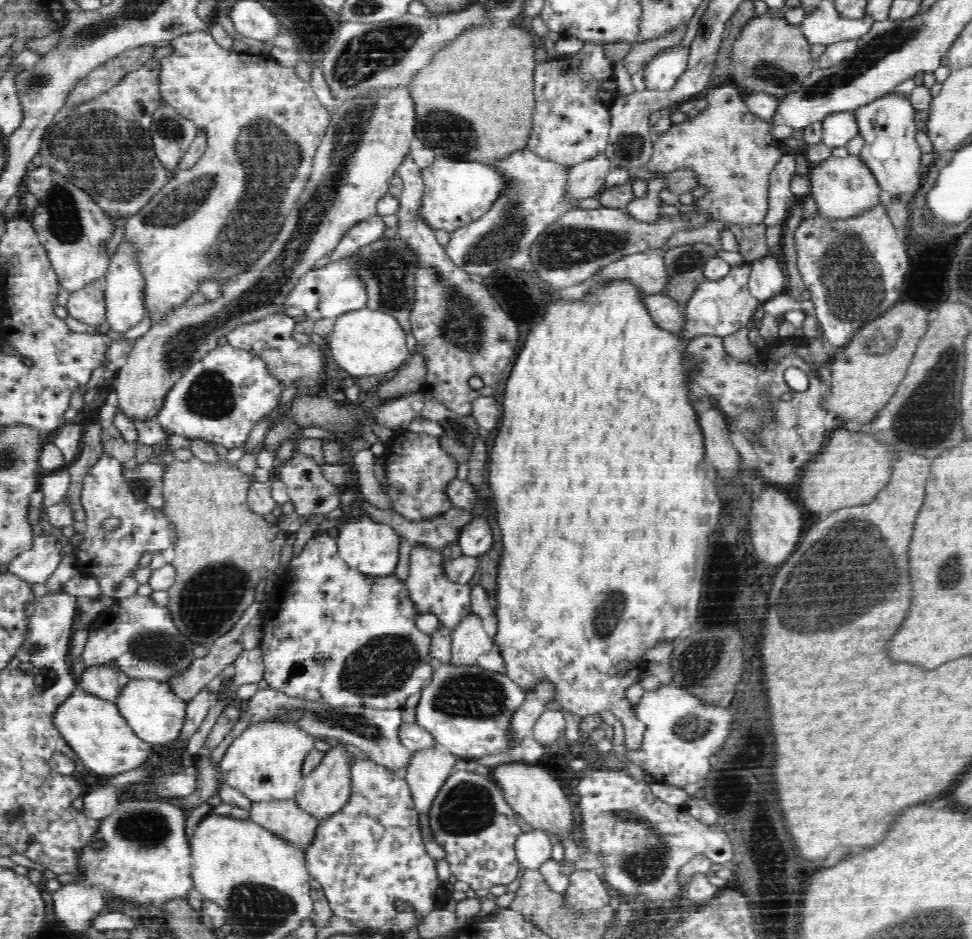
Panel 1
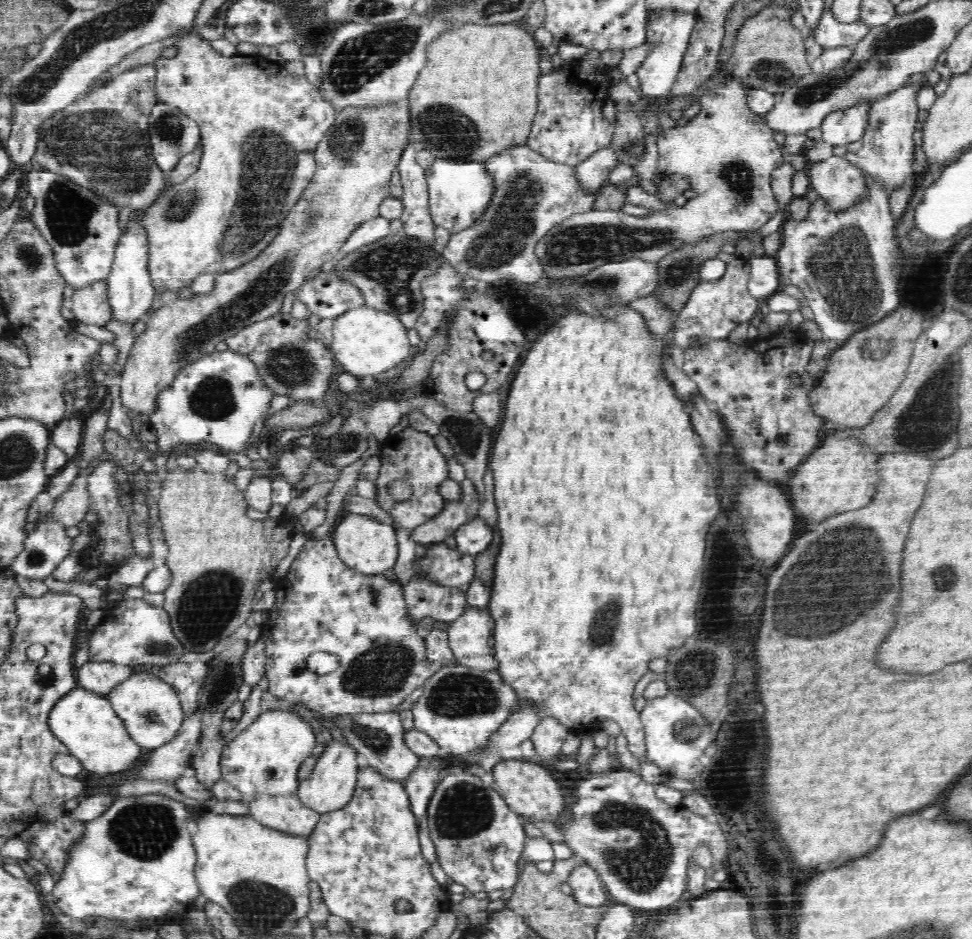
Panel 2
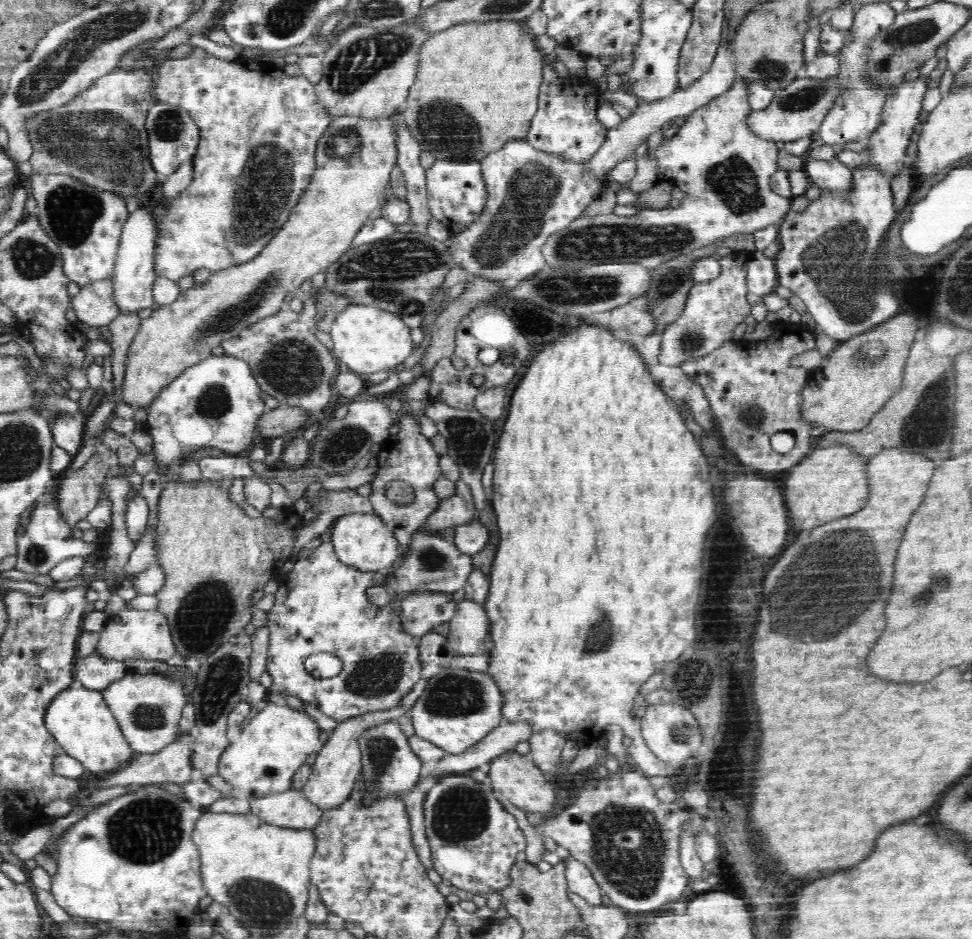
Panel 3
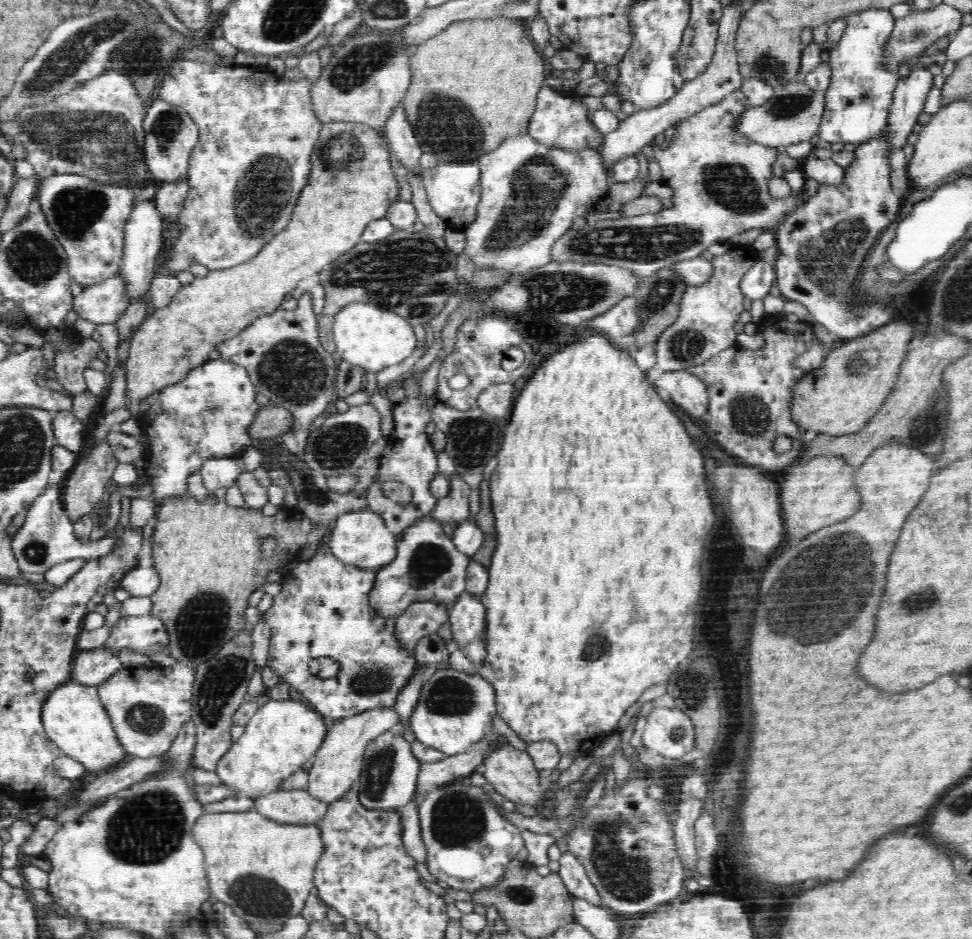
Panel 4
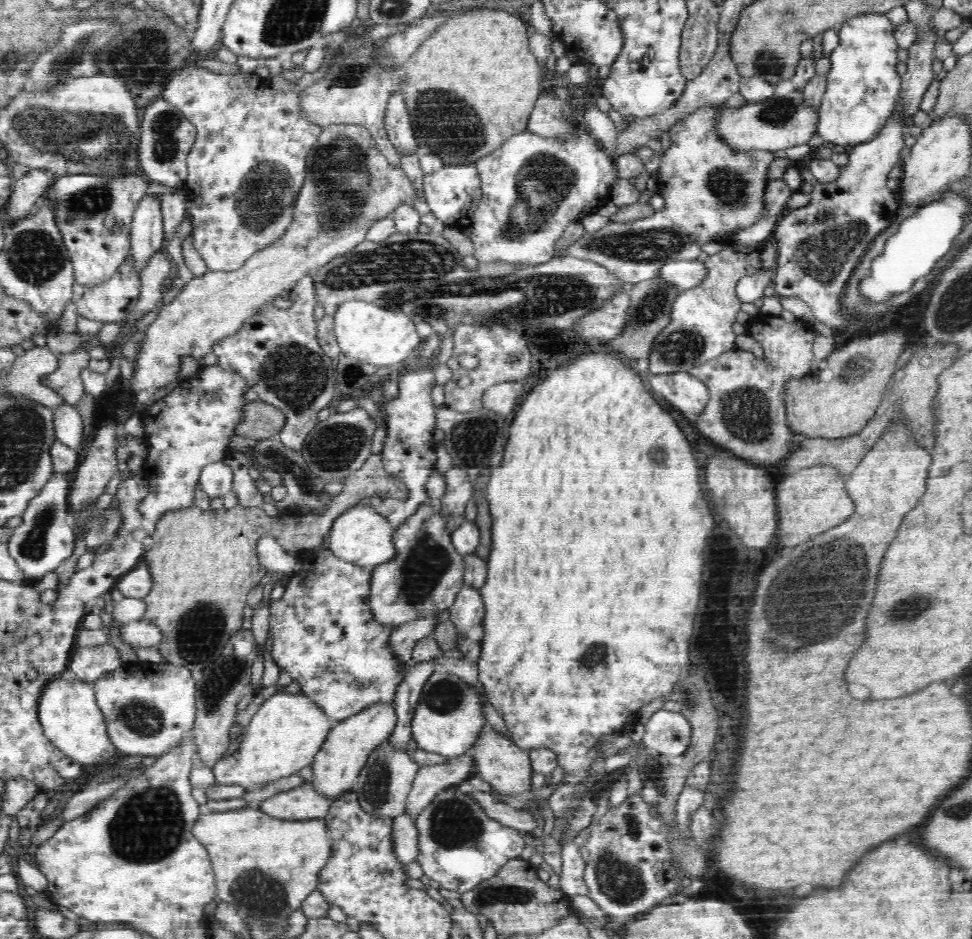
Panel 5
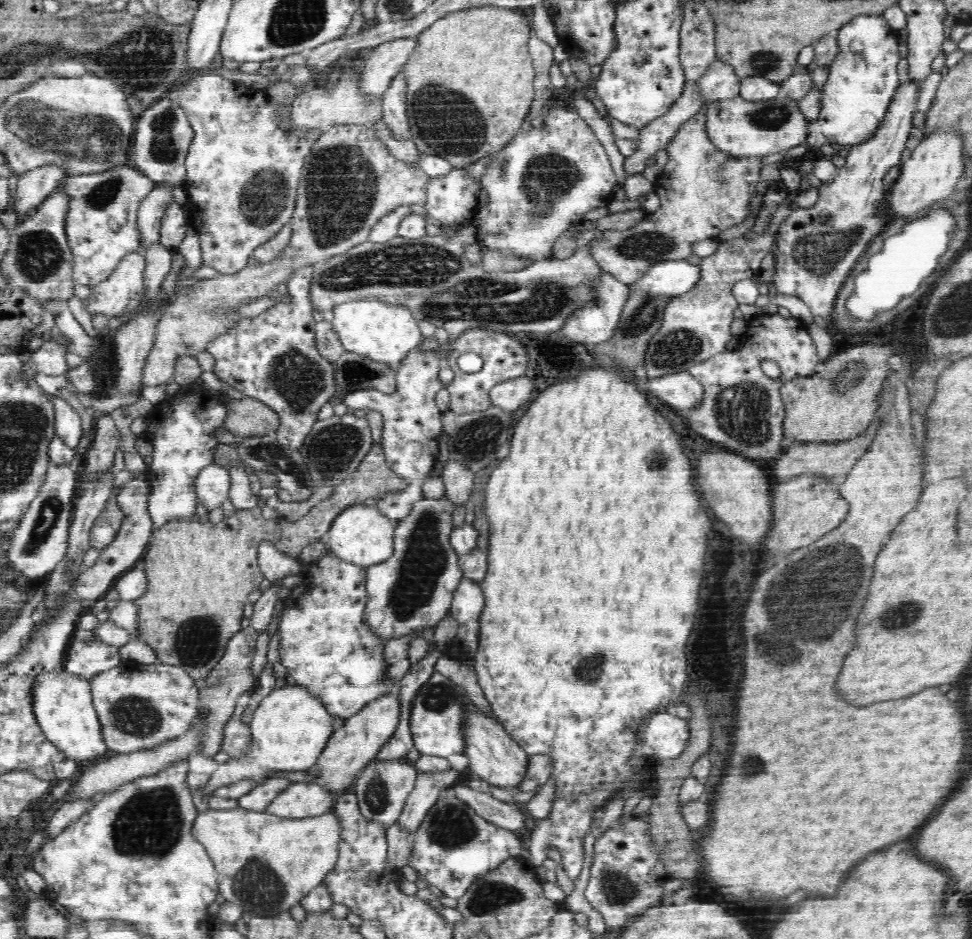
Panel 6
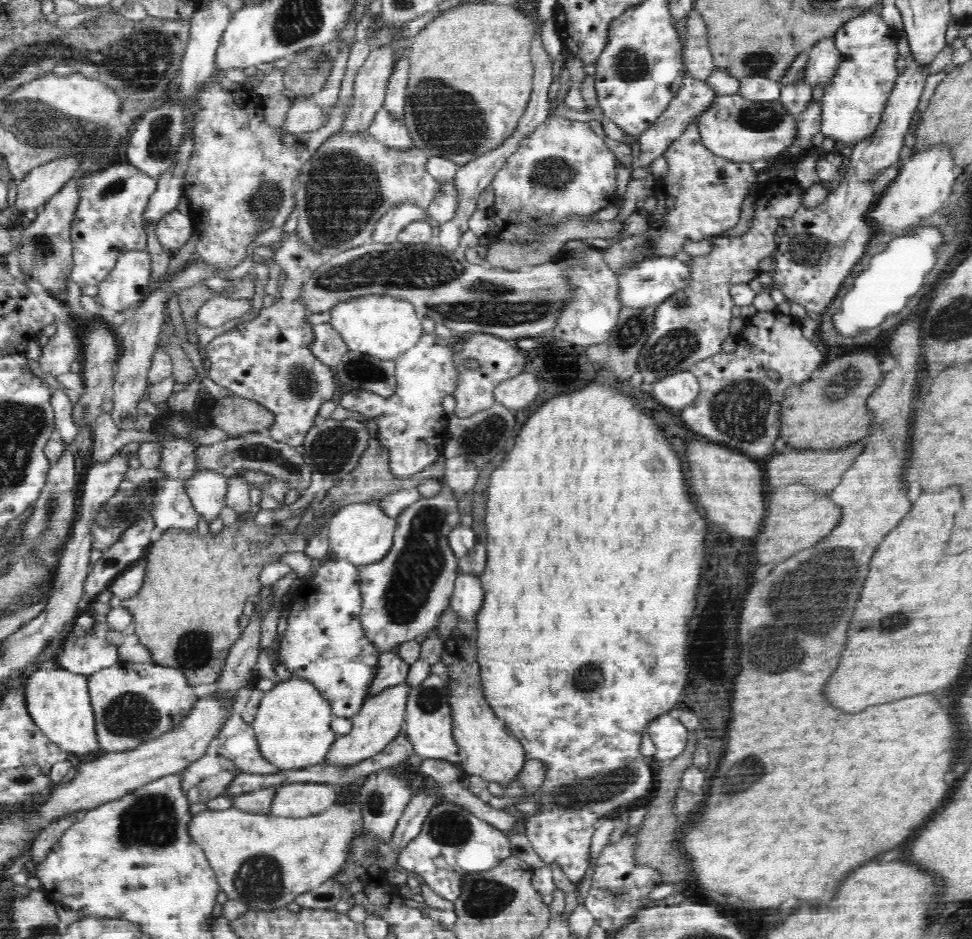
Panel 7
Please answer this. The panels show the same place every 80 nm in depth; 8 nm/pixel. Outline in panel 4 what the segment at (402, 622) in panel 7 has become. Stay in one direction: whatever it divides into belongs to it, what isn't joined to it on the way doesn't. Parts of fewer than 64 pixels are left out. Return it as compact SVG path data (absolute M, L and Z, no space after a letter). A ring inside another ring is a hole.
M430 514L410 526L397 541L397 557L382 569L376 570L377 578L369 593L369 605L381 615L399 617L414 602L450 604L465 590L470 555L457 549L446 536L442 524L432 520Z

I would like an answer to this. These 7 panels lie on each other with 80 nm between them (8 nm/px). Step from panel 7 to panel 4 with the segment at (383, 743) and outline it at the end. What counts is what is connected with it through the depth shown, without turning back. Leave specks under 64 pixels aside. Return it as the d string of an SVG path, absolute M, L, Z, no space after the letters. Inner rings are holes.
M393 708L370 709L365 713L336 721L332 728L328 729L324 742L315 754L314 765L309 771L307 793L324 805L340 801L360 779L367 743L383 731L398 727L398 722L399 714Z

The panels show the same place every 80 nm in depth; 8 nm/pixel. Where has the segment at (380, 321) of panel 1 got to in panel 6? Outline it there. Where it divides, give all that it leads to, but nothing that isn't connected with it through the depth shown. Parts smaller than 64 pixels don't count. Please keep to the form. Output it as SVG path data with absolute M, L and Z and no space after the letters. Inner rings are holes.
M370 299L356 300L336 306L329 318L347 353L358 354L359 357L367 357L379 363L399 364L422 344L420 323L403 306L383 305L382 302Z

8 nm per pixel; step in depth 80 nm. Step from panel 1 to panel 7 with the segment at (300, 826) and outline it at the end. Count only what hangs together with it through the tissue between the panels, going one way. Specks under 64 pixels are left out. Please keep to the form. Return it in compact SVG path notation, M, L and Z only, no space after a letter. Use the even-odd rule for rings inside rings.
M293 783L278 787L270 814L286 818L304 818L320 814L340 803L332 786L321 783Z

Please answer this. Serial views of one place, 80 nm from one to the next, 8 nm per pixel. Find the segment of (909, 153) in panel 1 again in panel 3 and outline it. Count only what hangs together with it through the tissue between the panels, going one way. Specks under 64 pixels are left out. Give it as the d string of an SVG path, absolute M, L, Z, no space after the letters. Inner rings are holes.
M919 76L912 82L905 82L902 80L900 84L892 86L889 89L889 96L884 106L882 106L882 118L878 124L878 128L870 134L870 142L868 148L864 148L864 152L842 150L835 154L835 158L846 166L856 168L864 165L870 169L882 169L882 173L894 172L894 174L901 173L898 162L904 158L904 154L908 152L908 144L910 144L910 136L918 124L918 116L922 112L922 100L924 100L925 93L928 88L933 85L932 81L926 82L924 76Z

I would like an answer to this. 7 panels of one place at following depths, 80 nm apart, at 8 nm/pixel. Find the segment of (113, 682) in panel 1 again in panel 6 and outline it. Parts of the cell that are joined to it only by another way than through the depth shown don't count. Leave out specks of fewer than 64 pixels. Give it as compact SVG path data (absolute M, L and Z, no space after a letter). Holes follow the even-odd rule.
M99 638L89 641L74 639L66 651L66 672L90 680L122 663L119 648L102 642Z

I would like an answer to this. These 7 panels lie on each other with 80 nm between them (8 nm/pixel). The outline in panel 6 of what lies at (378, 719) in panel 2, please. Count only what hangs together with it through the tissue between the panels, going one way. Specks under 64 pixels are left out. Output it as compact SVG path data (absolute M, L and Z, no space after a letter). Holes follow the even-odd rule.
M405 758L372 759L362 770L351 791L357 796L359 809L365 818L385 824L386 832L401 816L412 790L415 788L418 771L414 763Z

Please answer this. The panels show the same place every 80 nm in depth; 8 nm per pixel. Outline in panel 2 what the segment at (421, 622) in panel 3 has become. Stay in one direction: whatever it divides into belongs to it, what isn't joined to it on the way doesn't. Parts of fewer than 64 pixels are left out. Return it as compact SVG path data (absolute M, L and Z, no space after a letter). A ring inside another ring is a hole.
M416 575L405 585L405 602L413 623L421 631L422 618L434 618L447 624L453 623L468 607L467 596L458 587L434 584L423 575Z

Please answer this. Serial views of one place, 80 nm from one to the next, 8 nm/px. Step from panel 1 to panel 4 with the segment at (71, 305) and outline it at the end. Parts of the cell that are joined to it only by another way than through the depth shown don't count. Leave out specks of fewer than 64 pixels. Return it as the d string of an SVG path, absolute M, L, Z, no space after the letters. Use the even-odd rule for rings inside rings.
M116 273L103 282L83 287L83 292L73 299L73 310L79 318L95 323L97 326L116 323L131 306L126 284L126 279Z

